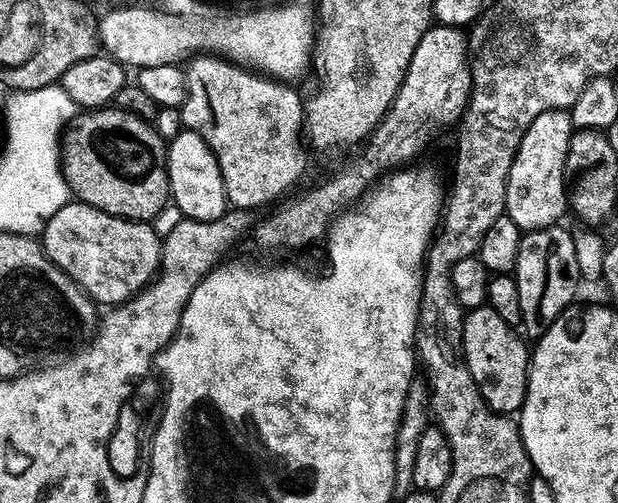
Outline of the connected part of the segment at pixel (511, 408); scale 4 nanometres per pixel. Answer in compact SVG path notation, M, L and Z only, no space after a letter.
M486 305L474 307L466 314L461 338L461 353L465 356L465 364L471 377L475 377L475 385L479 385L483 393L483 401L487 401L492 411L500 411L507 416L521 410L529 380L531 358L530 348L525 348L526 340L513 331L516 331L514 324L503 321L503 317L495 313L495 309Z

